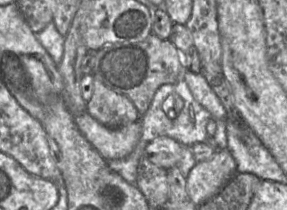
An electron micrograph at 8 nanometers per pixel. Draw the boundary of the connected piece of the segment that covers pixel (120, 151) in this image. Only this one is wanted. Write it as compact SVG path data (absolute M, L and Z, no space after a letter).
M88 112L76 114L73 119L84 138L107 162L128 156L140 140L139 121L110 128L100 124Z

